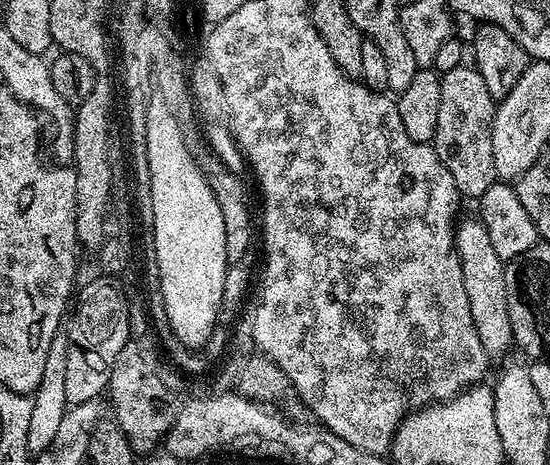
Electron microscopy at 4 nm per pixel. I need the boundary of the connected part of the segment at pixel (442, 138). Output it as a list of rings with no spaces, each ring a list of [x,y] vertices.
[[[463,63],[441,74],[440,83],[440,119],[436,119],[436,135],[432,147],[448,167],[452,183],[456,183],[463,198],[477,199],[496,184],[498,172],[496,159],[492,159],[492,123],[496,103],[488,95],[488,86],[480,79],[473,64]]]

